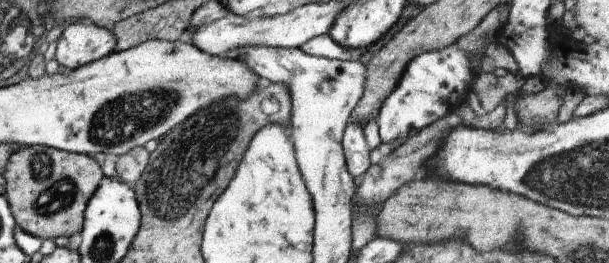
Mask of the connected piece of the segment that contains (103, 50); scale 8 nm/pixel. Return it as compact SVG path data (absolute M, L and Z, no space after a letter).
M74 21L64 25L54 58L58 64L76 70L108 56L115 50L117 40L111 30L90 21Z

